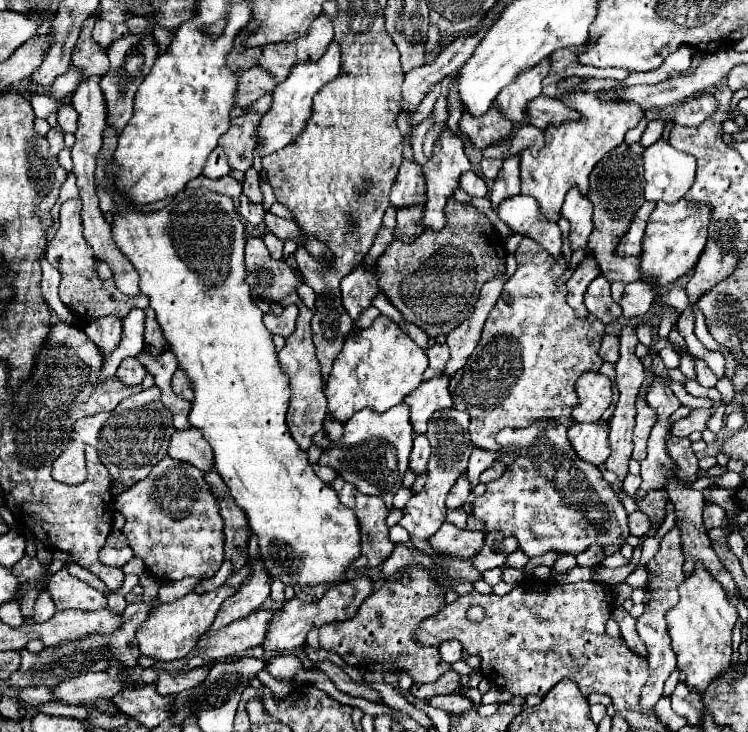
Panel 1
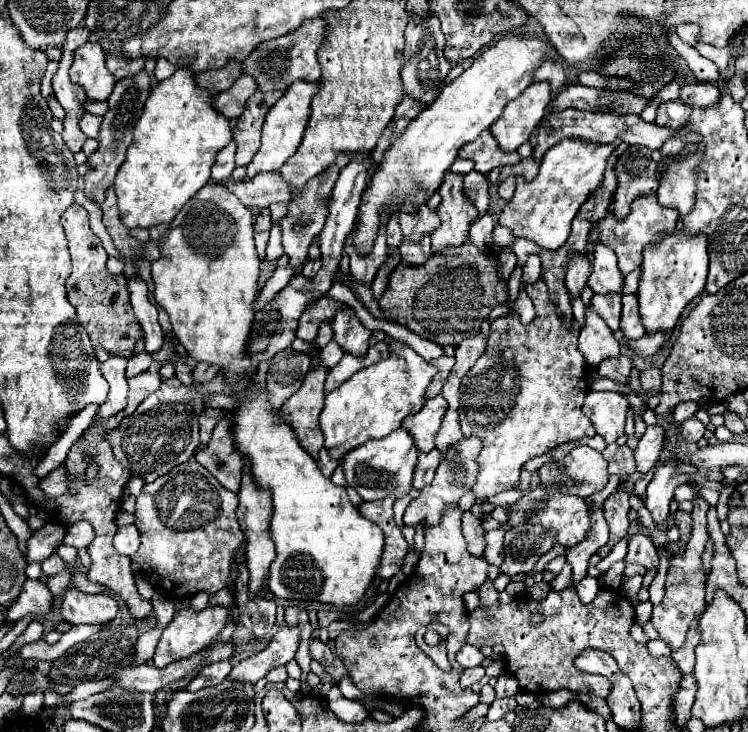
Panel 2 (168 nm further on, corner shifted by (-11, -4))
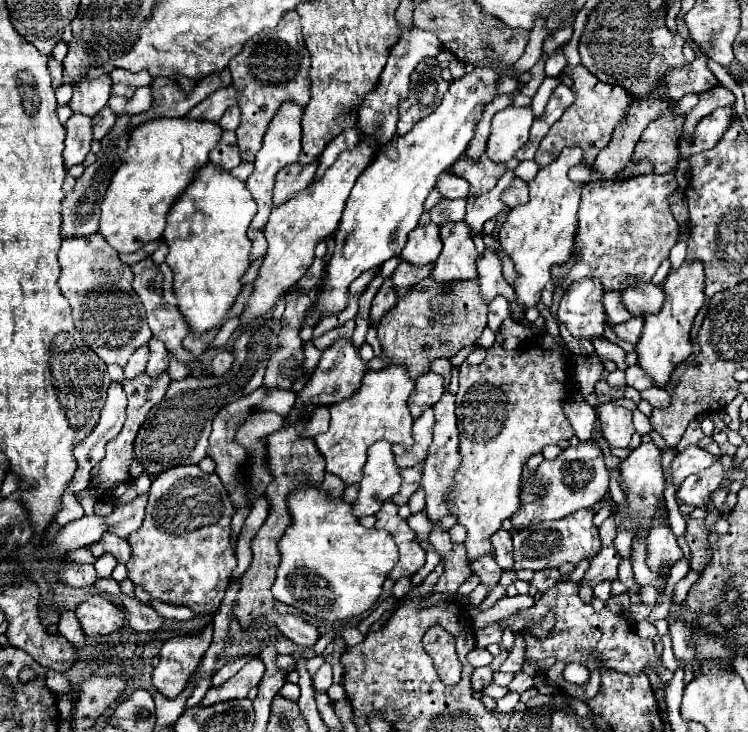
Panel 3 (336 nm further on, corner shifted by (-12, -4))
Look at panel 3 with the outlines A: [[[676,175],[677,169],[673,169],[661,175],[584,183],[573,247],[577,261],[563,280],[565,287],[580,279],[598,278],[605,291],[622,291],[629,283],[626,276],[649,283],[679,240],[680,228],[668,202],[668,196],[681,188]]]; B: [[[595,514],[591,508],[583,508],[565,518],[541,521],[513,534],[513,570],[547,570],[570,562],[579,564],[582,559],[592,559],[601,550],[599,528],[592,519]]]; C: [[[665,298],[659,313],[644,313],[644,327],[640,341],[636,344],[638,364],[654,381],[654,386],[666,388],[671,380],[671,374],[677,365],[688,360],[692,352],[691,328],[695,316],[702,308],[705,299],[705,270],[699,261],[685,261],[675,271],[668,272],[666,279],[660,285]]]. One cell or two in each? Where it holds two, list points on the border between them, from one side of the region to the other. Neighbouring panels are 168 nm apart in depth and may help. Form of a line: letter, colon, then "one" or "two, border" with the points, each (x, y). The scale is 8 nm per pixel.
A: one
B: one
C: one

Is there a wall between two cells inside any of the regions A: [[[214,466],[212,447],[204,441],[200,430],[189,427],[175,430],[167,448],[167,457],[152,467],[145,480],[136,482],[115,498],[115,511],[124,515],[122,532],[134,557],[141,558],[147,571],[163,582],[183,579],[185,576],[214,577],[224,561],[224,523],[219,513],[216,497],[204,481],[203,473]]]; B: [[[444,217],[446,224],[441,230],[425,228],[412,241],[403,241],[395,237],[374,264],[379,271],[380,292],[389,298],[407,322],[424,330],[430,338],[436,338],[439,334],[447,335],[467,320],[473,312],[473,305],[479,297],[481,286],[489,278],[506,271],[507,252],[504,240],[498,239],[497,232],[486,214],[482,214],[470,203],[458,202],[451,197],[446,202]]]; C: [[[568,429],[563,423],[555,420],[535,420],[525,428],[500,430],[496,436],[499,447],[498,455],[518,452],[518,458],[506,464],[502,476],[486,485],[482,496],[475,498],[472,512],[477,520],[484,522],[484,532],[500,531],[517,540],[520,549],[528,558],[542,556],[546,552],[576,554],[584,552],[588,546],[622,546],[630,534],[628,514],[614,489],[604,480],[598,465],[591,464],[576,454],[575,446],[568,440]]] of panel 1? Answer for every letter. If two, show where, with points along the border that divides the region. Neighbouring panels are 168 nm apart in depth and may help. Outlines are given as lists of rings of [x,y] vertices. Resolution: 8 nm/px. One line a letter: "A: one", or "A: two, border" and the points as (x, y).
A: two, border (167, 457), (187, 461), (195, 465), (202, 473)
B: one
C: one

